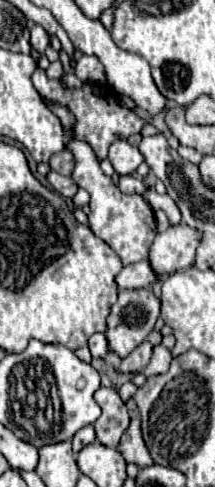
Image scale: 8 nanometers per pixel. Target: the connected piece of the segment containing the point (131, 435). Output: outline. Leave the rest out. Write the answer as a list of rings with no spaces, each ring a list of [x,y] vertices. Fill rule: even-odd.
[[[140,418],[130,420],[130,426],[126,428],[126,432],[122,434],[122,440],[118,444],[118,452],[124,456],[126,462],[134,462],[138,466],[150,466],[152,464],[150,452],[142,440]]]

